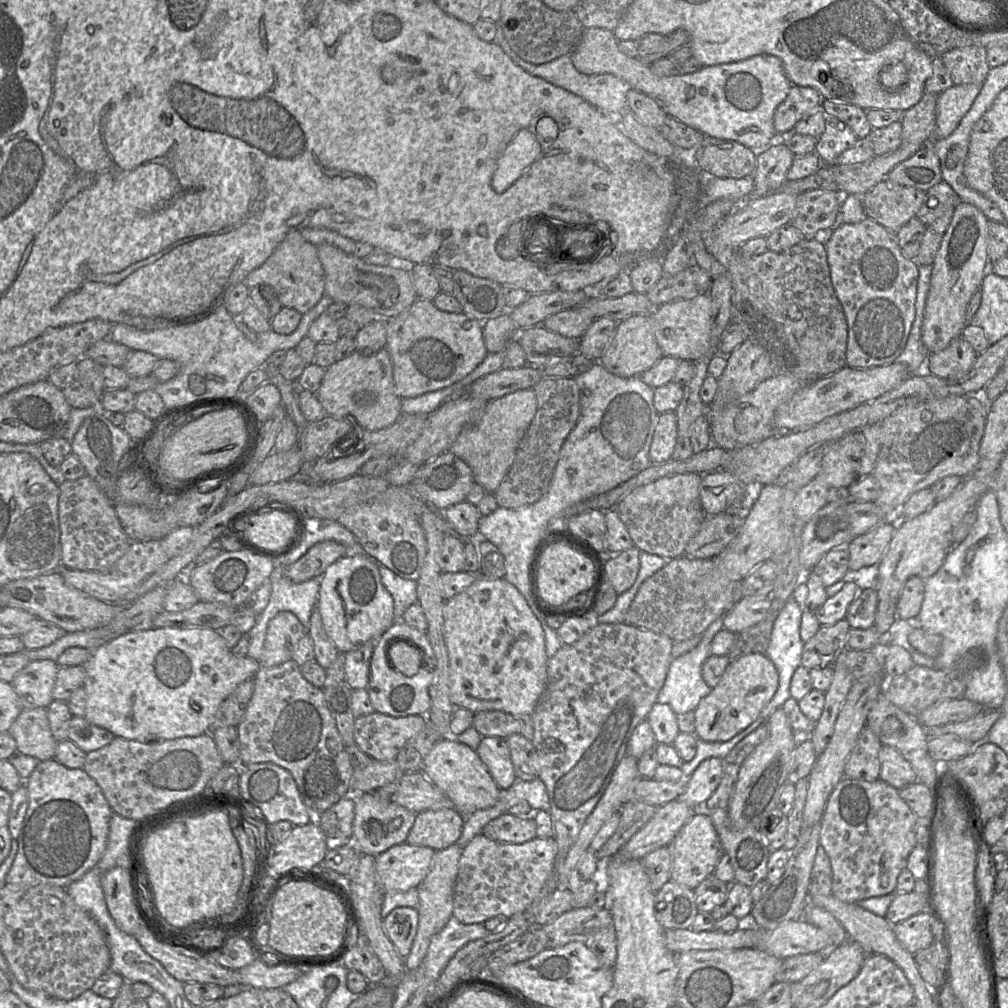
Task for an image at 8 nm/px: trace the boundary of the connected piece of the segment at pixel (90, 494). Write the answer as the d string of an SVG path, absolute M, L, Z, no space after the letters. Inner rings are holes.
M88 475L59 486L58 521L61 565L78 571L105 571L128 550L132 541L125 534L112 502Z

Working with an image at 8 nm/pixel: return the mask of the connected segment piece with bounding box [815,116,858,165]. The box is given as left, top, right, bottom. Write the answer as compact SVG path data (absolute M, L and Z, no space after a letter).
M826 116L825 130L818 138L816 153L823 165L836 164L838 156L852 147L858 137L853 130L837 117Z

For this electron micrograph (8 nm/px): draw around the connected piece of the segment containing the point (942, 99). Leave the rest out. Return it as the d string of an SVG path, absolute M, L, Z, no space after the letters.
M982 84L953 85L937 95L935 139L948 137L977 97Z

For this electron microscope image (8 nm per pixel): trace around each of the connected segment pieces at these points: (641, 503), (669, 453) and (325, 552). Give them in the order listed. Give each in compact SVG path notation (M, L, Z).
M682 473L660 478L634 489L615 506L634 546L665 559L684 555L687 544L707 516L699 495L702 476L698 473Z
M675 411L660 414L650 446L651 464L662 464L672 459L678 441L678 425Z
M323 541L308 549L296 562L284 568L284 575L293 583L320 578L328 566L346 556L346 548L335 541Z

